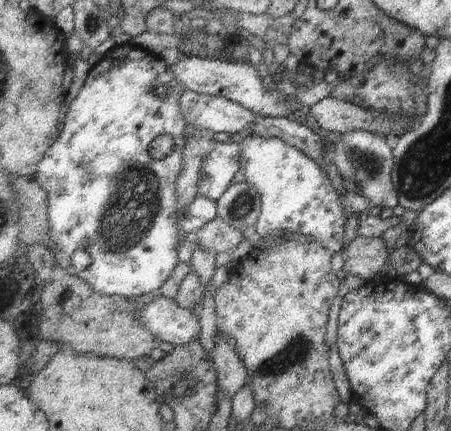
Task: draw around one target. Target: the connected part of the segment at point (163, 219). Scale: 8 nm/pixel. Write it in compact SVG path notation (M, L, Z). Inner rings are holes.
M131 42L125 44L115 45L107 51L102 59L93 65L88 73L87 78L79 90L77 97L72 100L67 108L65 119L63 120L62 132L59 132L58 140L45 152L43 159L37 164L37 171L34 178L40 183L41 188L45 188L49 200L49 219L50 219L50 232L51 246L50 251L54 256L54 264L58 267L66 269L73 277L80 277L85 280L90 286L93 286L98 293L108 296L125 296L126 298L138 298L144 294L152 294L156 290L162 288L162 284L170 278L170 274L174 272L174 268L178 266L178 246L181 244L181 234L186 233L187 239L190 239L193 234L196 234L200 228L205 224L212 222L218 218L218 205L215 200L204 195L198 195L193 198L190 205L185 208L185 213L179 212L179 194L177 192L179 178L183 164L185 162L185 146L187 139L185 132L187 130L187 120L182 112L181 98L185 91L185 86L174 76L169 64L162 58L157 57L154 53L146 49L132 45ZM156 86L165 86L168 90L166 96L154 94ZM160 134L168 134L174 142L174 148L170 155L164 159L154 160L150 156L150 144L154 142L154 138L158 138ZM78 249L84 249L88 254L92 255L92 266L86 270L78 272L72 266L72 254Z

